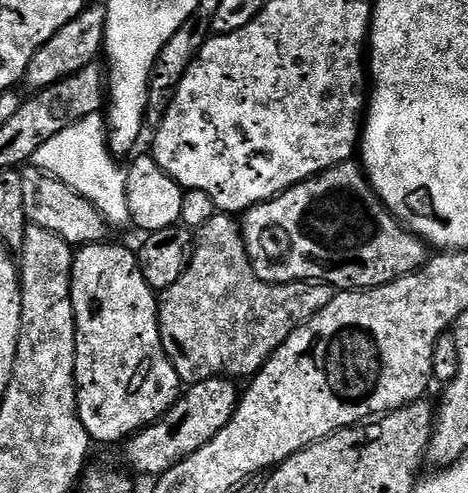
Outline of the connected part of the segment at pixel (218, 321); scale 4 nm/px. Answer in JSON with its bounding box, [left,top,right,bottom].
[158,211,336,386]

